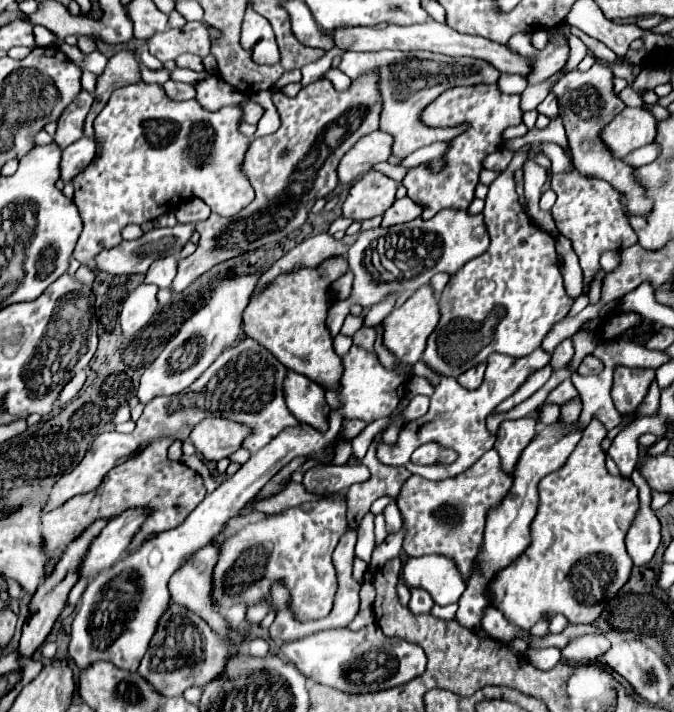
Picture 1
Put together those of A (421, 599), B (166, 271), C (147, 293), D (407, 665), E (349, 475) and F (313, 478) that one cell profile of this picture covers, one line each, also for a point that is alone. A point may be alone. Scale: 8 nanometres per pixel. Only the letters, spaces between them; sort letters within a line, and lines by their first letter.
A
B
C
D
E F

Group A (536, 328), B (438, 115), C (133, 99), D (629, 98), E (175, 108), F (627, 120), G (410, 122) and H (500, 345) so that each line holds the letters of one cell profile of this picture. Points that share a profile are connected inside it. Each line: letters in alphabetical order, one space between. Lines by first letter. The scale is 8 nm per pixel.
A H
B
C E
D
F
G

